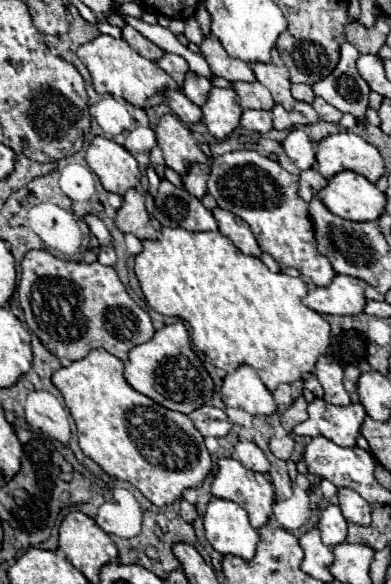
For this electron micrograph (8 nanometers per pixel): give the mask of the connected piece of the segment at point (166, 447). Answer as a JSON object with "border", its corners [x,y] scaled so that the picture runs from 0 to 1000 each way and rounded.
{"border":[[[266,596],[235,599],[220,613],[179,620],[179,627],[159,627],[133,640],[133,658],[164,678],[174,702],[199,733],[199,757],[210,774],[235,784],[266,808],[343,829],[389,863],[419,866],[440,863],[465,849],[476,836],[501,836],[517,829],[527,812],[542,801],[542,784],[527,774],[522,750],[512,753],[512,740],[496,733],[491,719],[465,709],[430,702],[379,678],[348,671],[312,644],[317,620],[271,603]]]}

